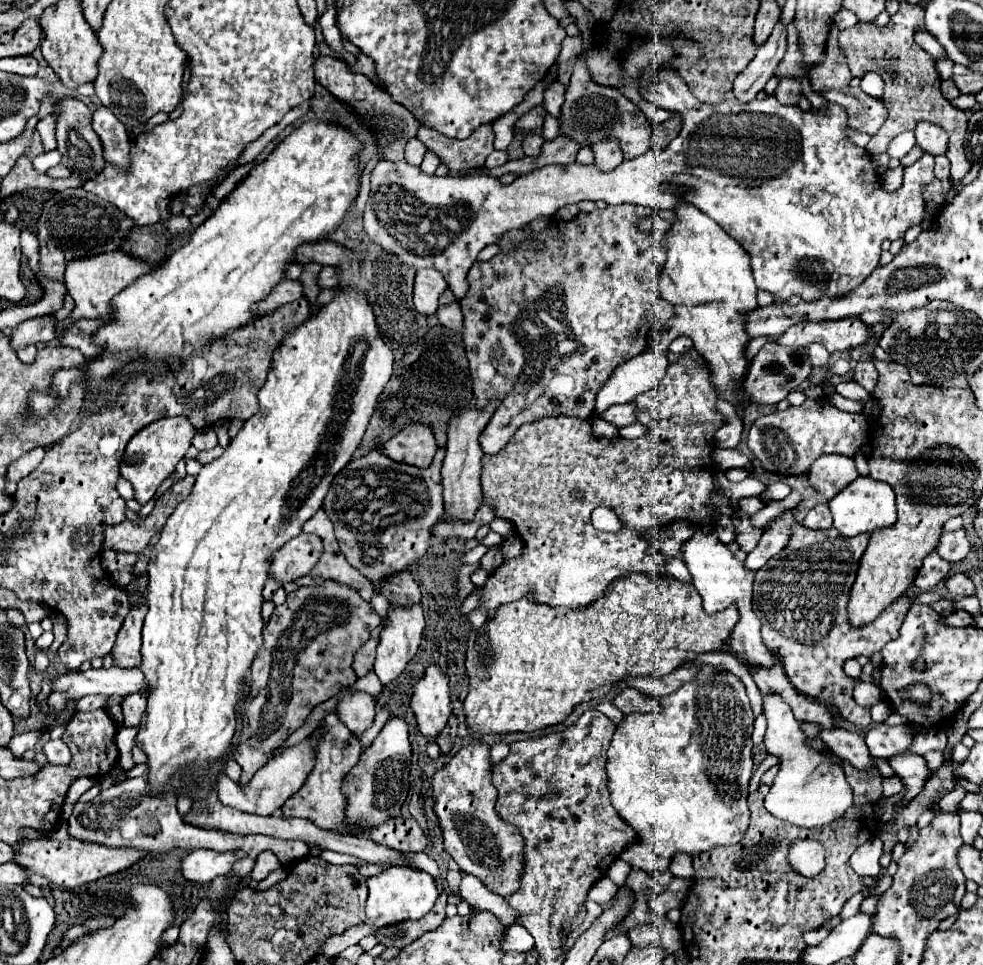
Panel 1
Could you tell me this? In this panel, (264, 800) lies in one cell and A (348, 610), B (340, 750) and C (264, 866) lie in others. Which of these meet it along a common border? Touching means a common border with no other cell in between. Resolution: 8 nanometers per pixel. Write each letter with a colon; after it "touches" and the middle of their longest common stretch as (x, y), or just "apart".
A: touches (254, 774)
B: touches (308, 772)
C: apart

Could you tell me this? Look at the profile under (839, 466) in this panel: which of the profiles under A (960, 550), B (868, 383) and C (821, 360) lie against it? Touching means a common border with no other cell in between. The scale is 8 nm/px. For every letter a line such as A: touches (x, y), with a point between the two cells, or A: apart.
A: apart
B: apart
C: apart

